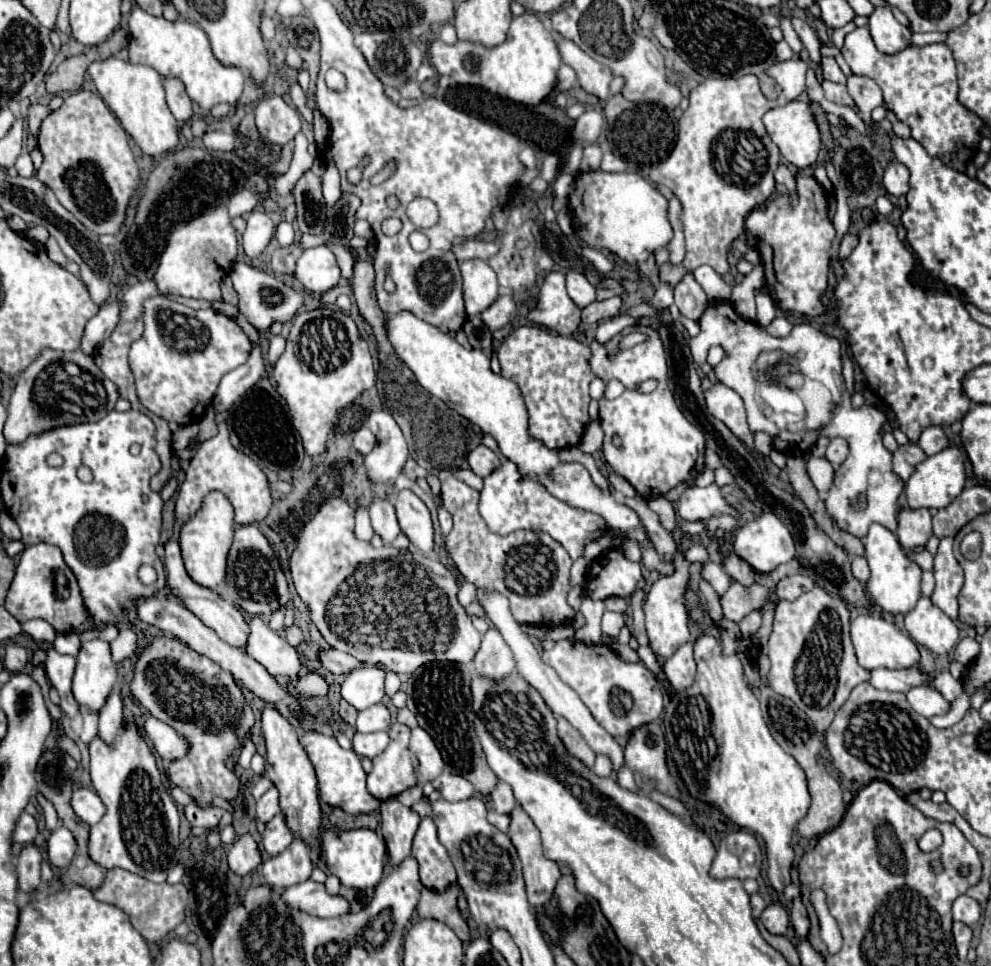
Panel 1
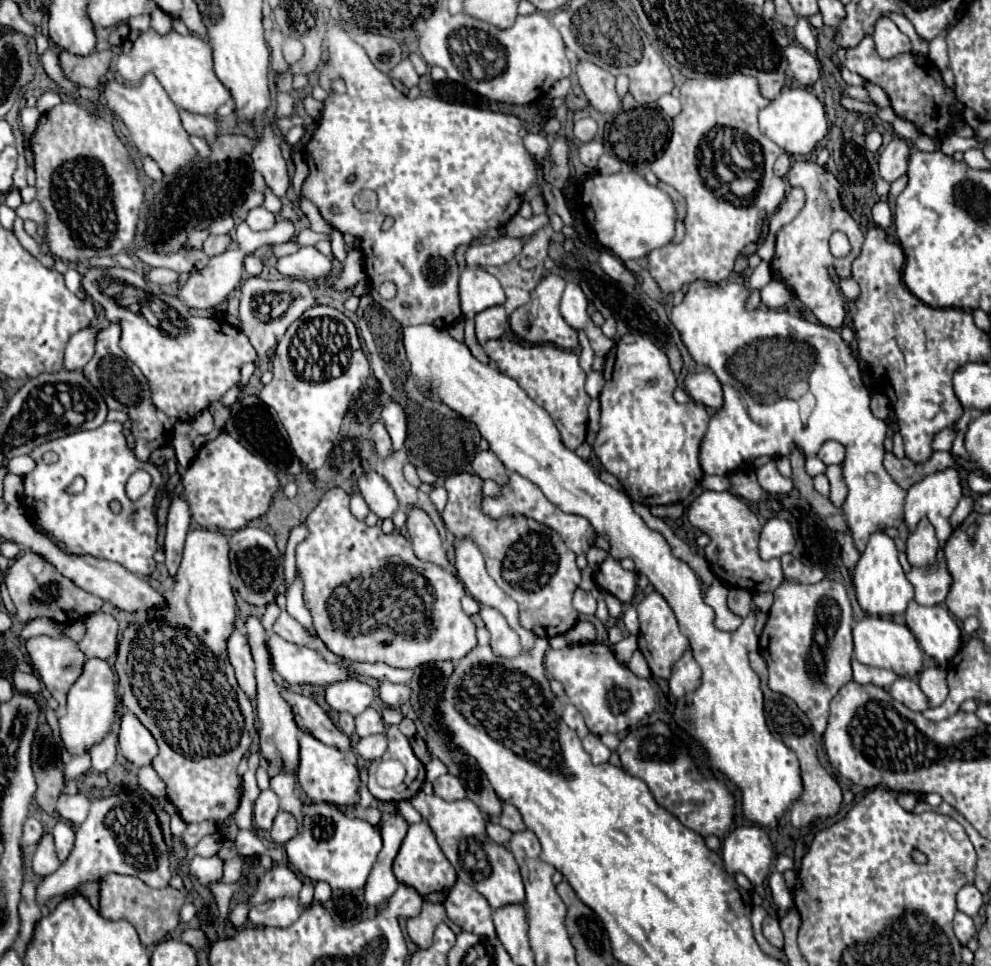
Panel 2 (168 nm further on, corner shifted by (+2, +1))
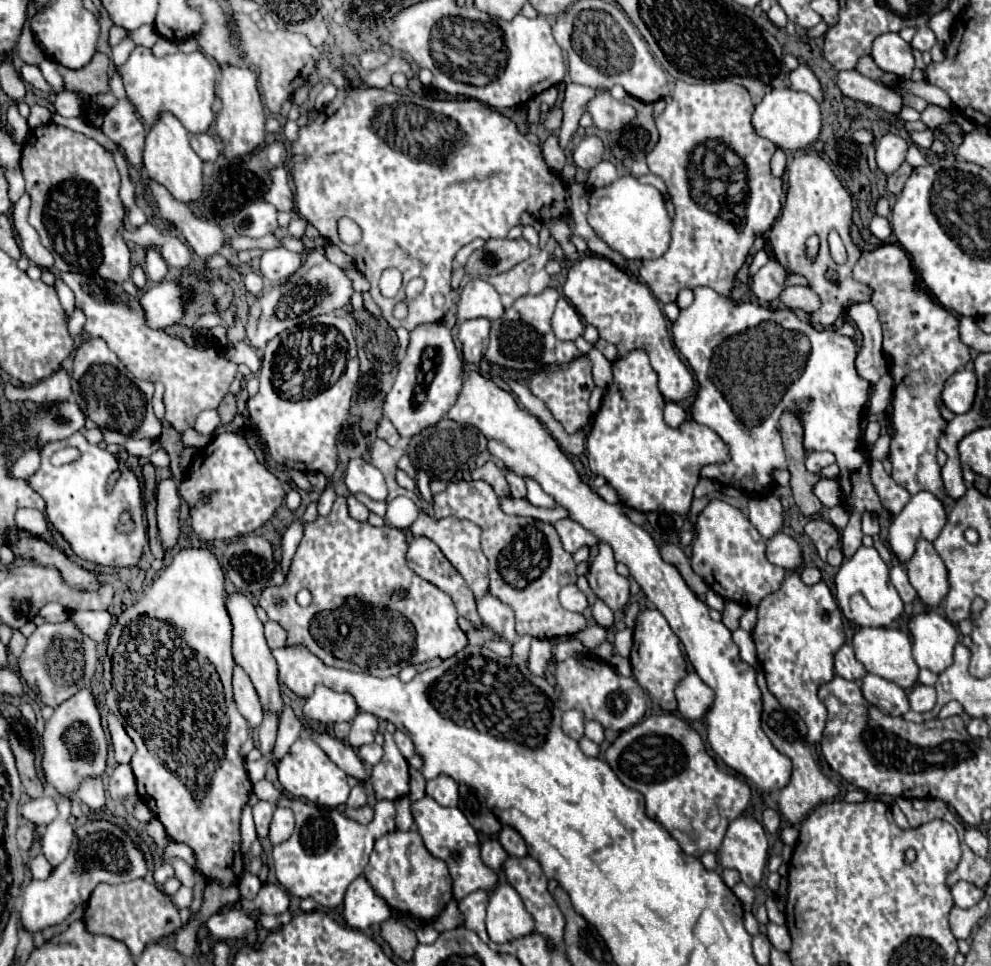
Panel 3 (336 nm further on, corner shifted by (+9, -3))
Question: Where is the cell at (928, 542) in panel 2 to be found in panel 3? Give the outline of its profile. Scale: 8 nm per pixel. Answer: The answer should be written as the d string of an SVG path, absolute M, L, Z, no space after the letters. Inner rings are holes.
M927 540L917 542L915 556L905 564L911 586L915 588L925 608L937 608L949 592L947 570L933 544Z

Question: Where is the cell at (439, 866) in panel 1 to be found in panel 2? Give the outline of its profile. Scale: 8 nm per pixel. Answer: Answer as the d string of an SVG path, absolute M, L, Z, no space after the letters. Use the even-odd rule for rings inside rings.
M424 820L418 824L410 824L408 834L394 860L394 874L396 874L398 882L414 886L420 892L420 896L430 902L444 902L444 898L448 896L450 888L456 882L454 866L448 862L448 858L438 848L436 836L434 836L432 828L428 826L428 822L424 822Z

